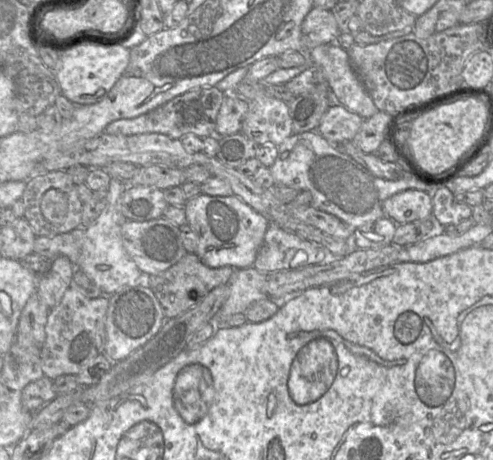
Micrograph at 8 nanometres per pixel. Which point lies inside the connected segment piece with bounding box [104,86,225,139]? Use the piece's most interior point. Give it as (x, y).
(196, 111)

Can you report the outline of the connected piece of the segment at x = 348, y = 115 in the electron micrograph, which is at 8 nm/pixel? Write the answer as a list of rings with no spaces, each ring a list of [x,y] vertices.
[[[339,103],[330,105],[316,131],[333,145],[352,141],[363,118]]]

